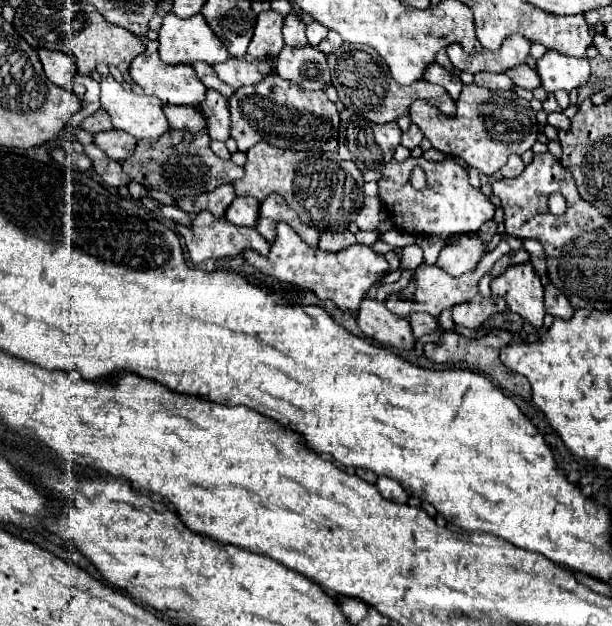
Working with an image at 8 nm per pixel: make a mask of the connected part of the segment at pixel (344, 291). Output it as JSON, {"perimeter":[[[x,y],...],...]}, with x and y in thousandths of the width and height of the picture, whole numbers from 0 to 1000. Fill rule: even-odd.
{"perimeter":[[[453,355],[449,364],[453,364],[453,377],[443,387],[443,399],[436,409],[423,409],[417,399],[400,399],[397,412],[436,441],[446,441],[469,454],[502,460],[515,466],[525,479],[544,479],[557,495],[583,498],[600,463],[619,454],[619,447],[636,431],[632,415],[623,406],[609,403],[603,393],[574,390],[554,403],[531,403],[525,396],[508,396],[466,355]]]}

